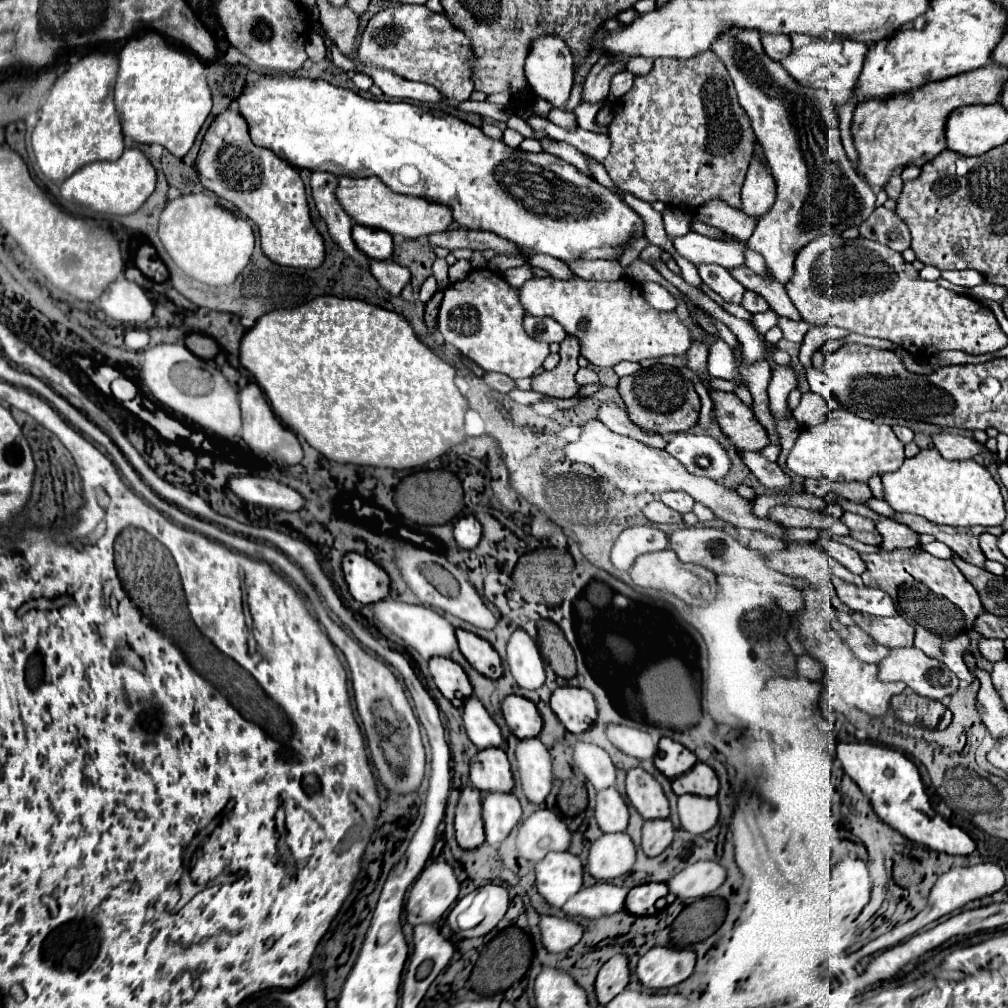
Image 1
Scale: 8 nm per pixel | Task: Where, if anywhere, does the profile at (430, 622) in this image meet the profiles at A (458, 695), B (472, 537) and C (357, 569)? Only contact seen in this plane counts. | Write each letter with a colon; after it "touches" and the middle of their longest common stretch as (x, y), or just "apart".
A: touches (439, 656)
B: apart
C: touches (379, 600)

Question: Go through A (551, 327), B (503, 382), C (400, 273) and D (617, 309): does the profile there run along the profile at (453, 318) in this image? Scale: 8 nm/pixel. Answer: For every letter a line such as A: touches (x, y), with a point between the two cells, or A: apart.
A: touches (530, 335)
B: touches (502, 373)
C: apart
D: touches (521, 302)

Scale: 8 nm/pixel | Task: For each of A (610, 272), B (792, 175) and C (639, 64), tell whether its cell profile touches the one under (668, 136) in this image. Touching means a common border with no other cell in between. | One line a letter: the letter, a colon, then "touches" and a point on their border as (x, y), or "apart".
A: apart
B: touches (736, 93)
C: touches (646, 73)

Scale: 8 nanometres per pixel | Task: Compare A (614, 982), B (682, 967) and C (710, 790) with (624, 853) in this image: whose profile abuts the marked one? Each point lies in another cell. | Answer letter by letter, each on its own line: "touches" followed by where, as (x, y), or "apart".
A: apart
B: apart
C: apart

